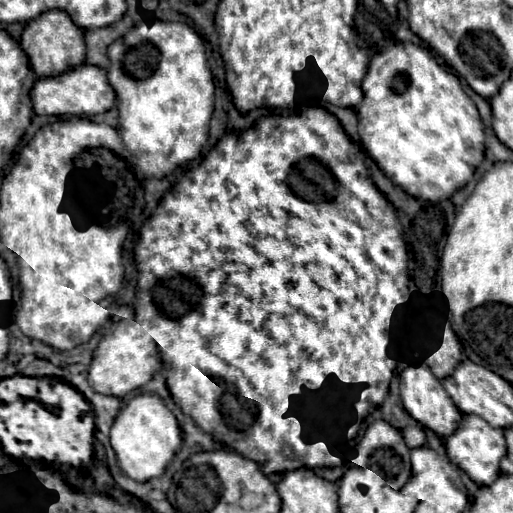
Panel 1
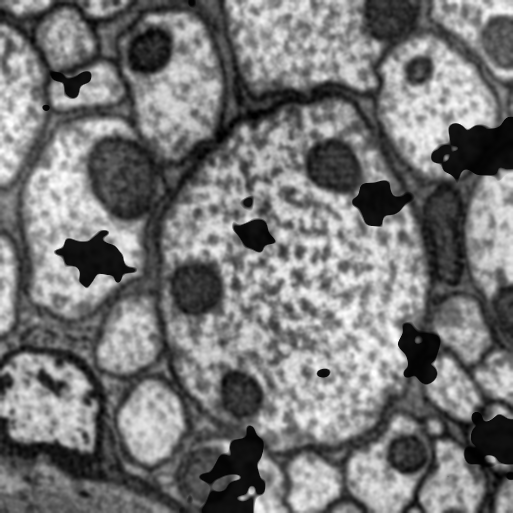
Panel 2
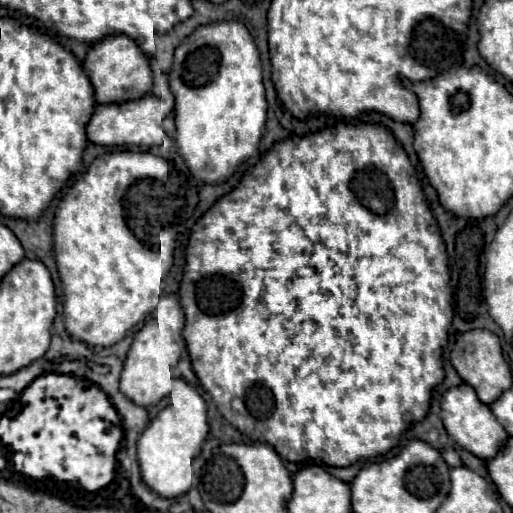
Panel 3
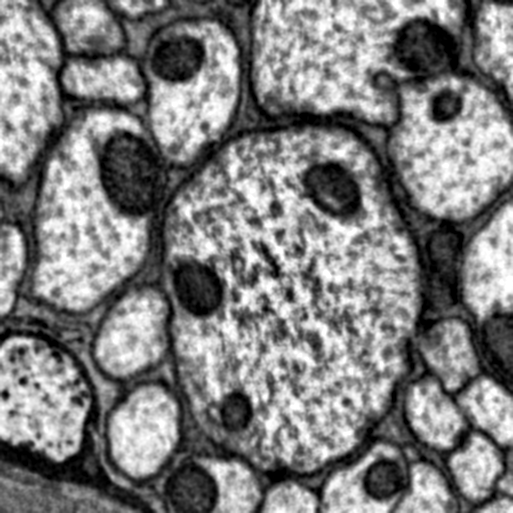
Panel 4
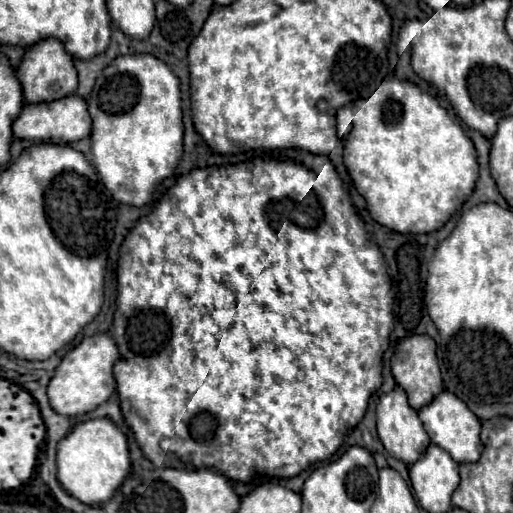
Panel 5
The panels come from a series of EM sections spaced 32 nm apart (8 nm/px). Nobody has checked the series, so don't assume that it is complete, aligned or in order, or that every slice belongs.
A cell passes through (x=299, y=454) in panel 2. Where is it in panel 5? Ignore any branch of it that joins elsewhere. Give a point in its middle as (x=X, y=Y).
(x=267, y=512)

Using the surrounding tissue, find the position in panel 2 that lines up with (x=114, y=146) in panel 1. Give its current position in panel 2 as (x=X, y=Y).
(x=130, y=135)

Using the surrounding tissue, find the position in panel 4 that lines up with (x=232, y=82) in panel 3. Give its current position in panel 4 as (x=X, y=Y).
(x=210, y=76)

